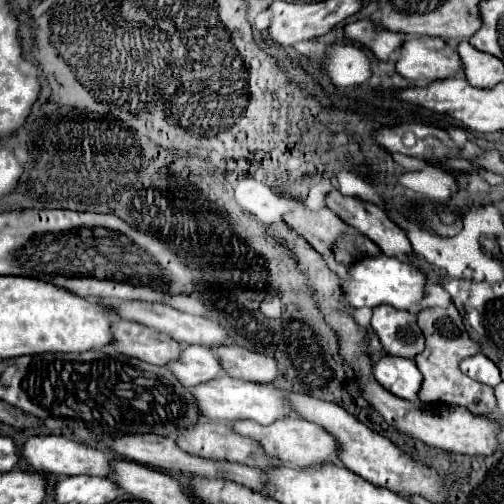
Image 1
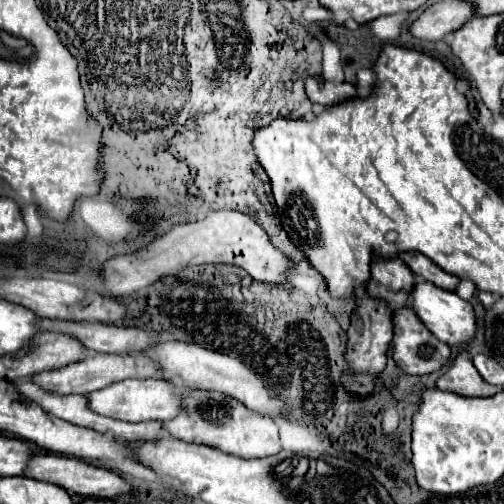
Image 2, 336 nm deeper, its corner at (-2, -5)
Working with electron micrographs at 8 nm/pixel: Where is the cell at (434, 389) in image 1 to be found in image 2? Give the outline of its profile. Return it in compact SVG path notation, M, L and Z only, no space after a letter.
M468 351L456 355L452 367L436 381L436 387L464 397L490 397L502 391L502 387L494 387L480 377Z

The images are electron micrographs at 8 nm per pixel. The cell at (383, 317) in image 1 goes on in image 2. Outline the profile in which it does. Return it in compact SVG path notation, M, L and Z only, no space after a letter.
M408 307L394 311L394 339L392 357L406 375L428 375L438 371L450 357L448 345L436 341Z

